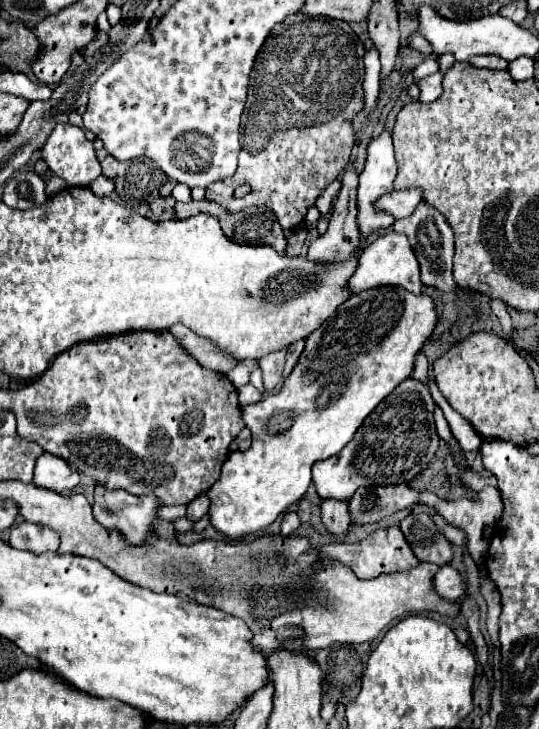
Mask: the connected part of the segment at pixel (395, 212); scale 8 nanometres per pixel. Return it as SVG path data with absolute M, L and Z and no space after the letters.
M394 190L390 194L384 194L380 198L378 204L374 204L374 208L378 208L378 212L386 212L394 218L402 218L402 216L408 216L414 212L414 208L420 204L420 196L422 192L420 190Z

